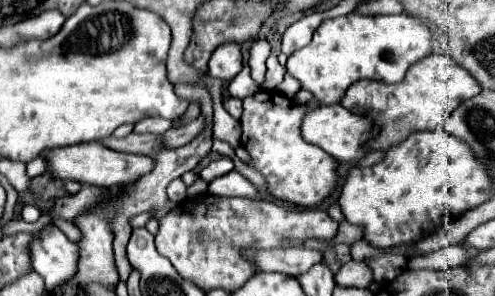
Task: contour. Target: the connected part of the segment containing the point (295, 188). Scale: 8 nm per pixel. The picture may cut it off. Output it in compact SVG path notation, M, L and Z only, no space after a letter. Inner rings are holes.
M260 89L244 99L244 115L240 119L242 147L250 155L250 165L266 179L270 195L302 207L318 205L336 185L334 157L300 137L300 121L310 105L314 105L314 101L308 105L298 105L278 91Z

